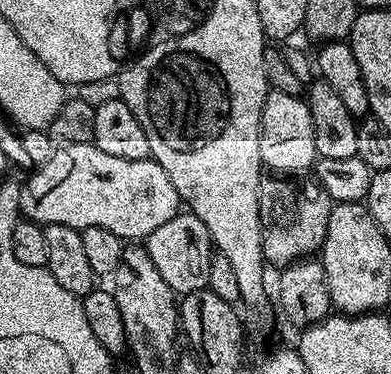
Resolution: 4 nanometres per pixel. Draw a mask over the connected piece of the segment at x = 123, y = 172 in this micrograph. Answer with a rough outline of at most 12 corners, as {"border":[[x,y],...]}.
{"border":[[55,146],[21,184],[31,223],[142,241],[180,213],[151,158]]}

